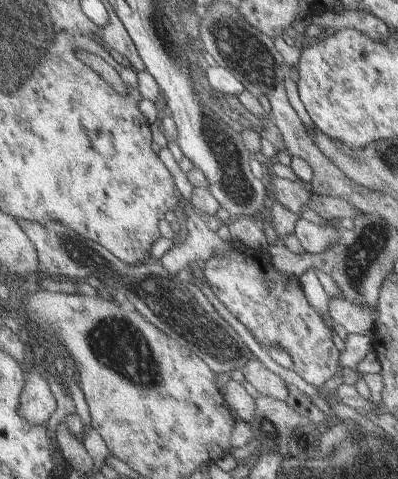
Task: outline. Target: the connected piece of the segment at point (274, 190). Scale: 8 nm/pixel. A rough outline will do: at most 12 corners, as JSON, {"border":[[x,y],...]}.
{"border":[[267,172],[269,195],[295,214],[311,197],[307,185]]}

